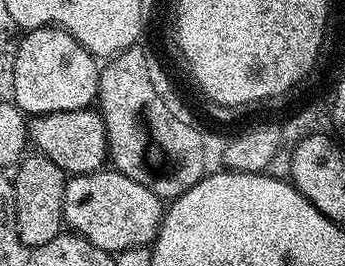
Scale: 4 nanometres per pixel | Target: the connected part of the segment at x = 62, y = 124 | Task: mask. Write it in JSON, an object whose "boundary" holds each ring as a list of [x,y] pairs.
{"boundary":[[[94,109],[35,115],[28,123],[28,139],[33,146],[34,143],[38,146],[35,147],[37,154],[56,161],[67,176],[101,171],[108,159],[106,125],[101,114]]]}

